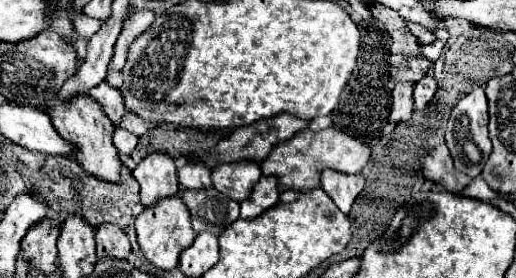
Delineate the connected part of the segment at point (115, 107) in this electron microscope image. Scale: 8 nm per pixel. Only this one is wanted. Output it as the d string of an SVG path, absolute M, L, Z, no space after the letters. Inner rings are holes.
M100 82L96 88L92 88L90 96L100 102L100 106L102 106L104 112L106 112L106 116L108 116L114 124L120 124L122 116L128 114L128 108L124 106L124 96L120 96L120 88L110 86L108 82Z

